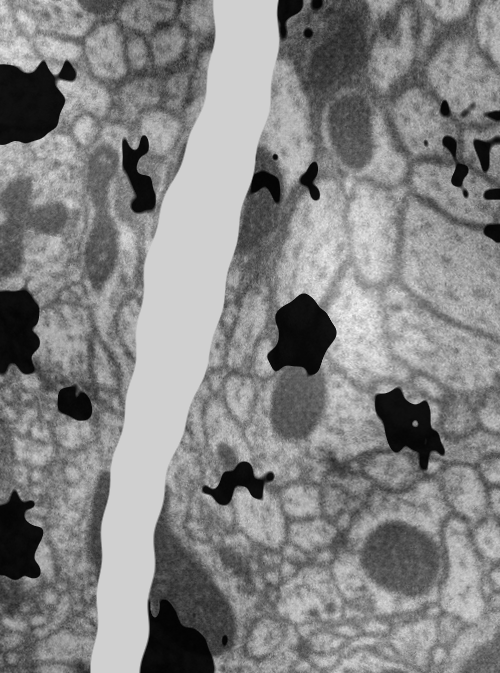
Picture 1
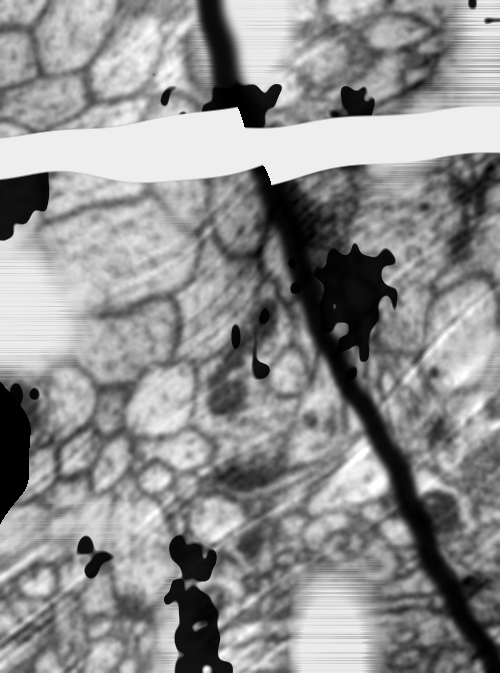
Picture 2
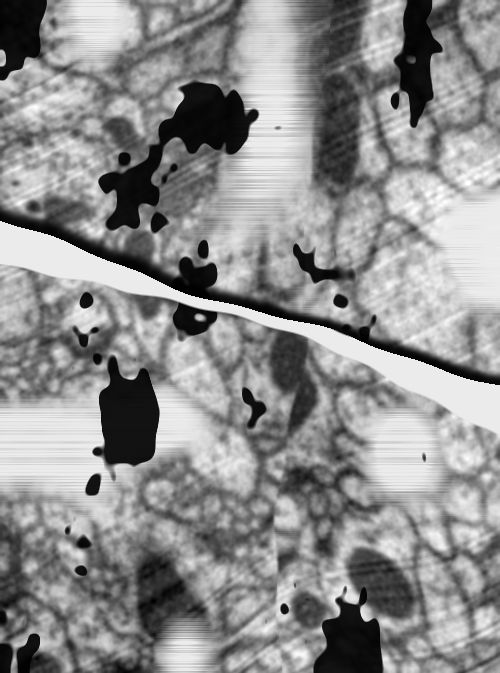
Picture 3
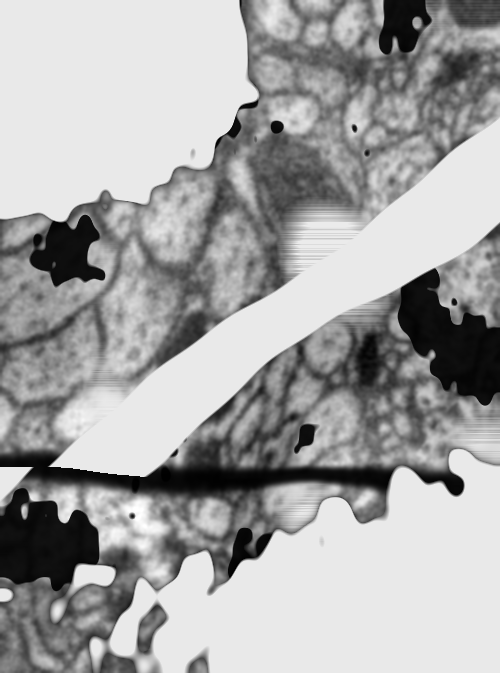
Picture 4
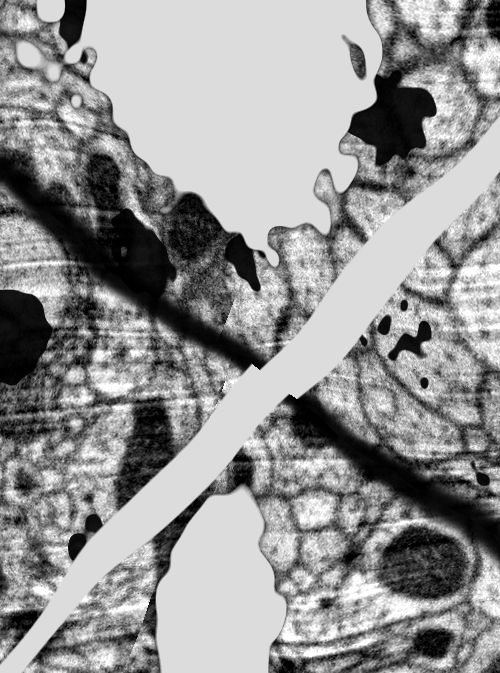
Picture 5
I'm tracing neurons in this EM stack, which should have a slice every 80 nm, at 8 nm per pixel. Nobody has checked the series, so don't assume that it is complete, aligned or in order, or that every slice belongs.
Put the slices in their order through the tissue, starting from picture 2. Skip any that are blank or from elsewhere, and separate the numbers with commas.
2, 4, 3, 1, 5

